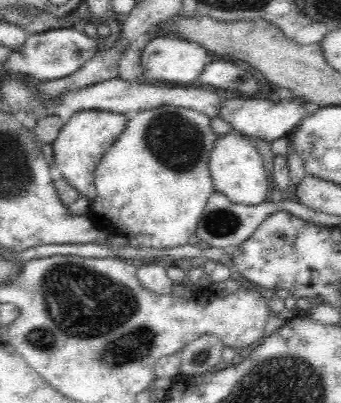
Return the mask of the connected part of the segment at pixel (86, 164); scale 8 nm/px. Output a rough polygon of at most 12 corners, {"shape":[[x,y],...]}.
{"shape":[[77,111],[50,143],[53,166],[80,197],[125,127],[124,113]]}

